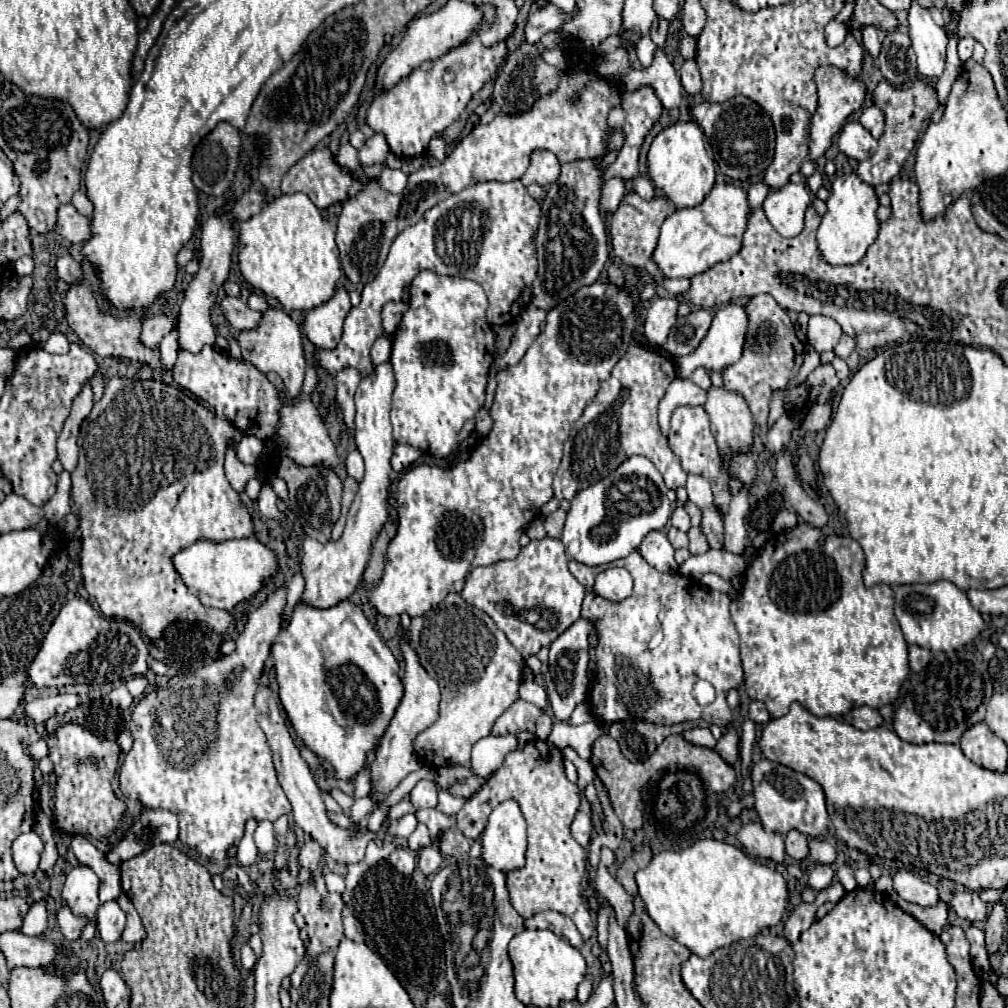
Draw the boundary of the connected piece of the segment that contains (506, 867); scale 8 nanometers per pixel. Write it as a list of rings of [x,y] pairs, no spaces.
[[[506,800],[494,808],[482,832],[482,858],[488,866],[510,872],[524,866],[526,820],[518,802]]]

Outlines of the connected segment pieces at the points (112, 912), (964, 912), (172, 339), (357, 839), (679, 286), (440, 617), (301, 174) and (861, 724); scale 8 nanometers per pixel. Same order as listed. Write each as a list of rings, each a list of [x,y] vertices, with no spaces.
[[[116,900],[104,902],[98,908],[98,934],[104,942],[116,942],[122,936],[122,930],[126,926],[126,914],[118,906]]]
[[[970,890],[954,894],[954,898],[950,902],[950,908],[960,918],[966,918],[970,922],[982,922],[988,916],[988,904],[980,900],[978,892],[970,892]]]
[[[172,330],[160,344],[160,358],[162,358],[162,368],[172,370],[174,362],[178,356],[178,332]]]
[[[262,674],[260,678],[260,688],[258,688],[258,694],[256,694],[256,710],[258,710],[258,724],[262,726],[264,734],[268,736],[268,742],[270,742],[270,748],[274,752],[274,764],[276,764],[276,772],[278,772],[278,780],[292,804],[292,812],[294,812],[294,820],[296,824],[308,832],[322,848],[324,852],[336,860],[338,864],[352,864],[352,862],[358,862],[362,860],[364,856],[364,850],[366,850],[366,842],[360,834],[354,834],[352,830],[344,830],[336,824],[332,824],[326,816],[326,806],[324,806],[324,800],[322,800],[322,792],[308,768],[308,764],[304,762],[304,758],[300,756],[298,748],[294,746],[292,738],[290,738],[290,732],[288,732],[288,726],[286,726],[286,720],[284,716],[280,714],[280,706],[278,706],[278,700],[274,698],[270,686],[268,686],[268,676]]]
[[[678,278],[678,280],[664,280],[662,286],[664,286],[664,290],[666,290],[670,296],[680,296],[680,294],[684,294],[684,292],[690,288],[690,282]]]
[[[450,594],[444,602],[434,606],[430,612],[412,618],[412,624],[408,630],[402,630],[402,638],[410,642],[414,652],[418,654],[420,664],[424,670],[440,684],[442,690],[442,702],[440,702],[440,718],[426,728],[418,738],[414,740],[414,750],[420,756],[420,760],[432,768],[442,766],[464,766],[470,768],[470,750],[472,746],[484,738],[490,736],[490,730],[498,716],[502,716],[512,702],[518,700],[518,686],[522,682],[522,670],[526,666],[524,658],[518,654],[518,650],[508,642],[506,634],[498,630],[494,620],[468,604],[460,594]]]
[[[328,146],[308,152],[282,178],[282,194],[304,192],[318,208],[326,208],[326,206],[334,206],[338,202],[344,202],[350,196],[360,194],[364,190],[364,186],[366,186],[366,182],[354,182],[354,174],[350,170],[344,170],[338,166],[338,162],[334,160],[334,154],[328,150]]]
[[[870,706],[852,708],[852,710],[844,716],[844,720],[846,720],[848,724],[852,724],[854,728],[858,728],[858,730],[870,730],[870,728],[876,728],[876,726],[880,726],[880,724],[884,722],[884,718],[880,716],[880,712],[874,710],[874,708],[870,708]]]

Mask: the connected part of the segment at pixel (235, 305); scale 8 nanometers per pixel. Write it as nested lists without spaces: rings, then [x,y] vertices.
[[[222,296],[220,308],[222,308],[228,324],[236,330],[252,330],[258,326],[258,322],[262,318],[260,312],[250,310],[240,298],[232,298],[232,296]]]

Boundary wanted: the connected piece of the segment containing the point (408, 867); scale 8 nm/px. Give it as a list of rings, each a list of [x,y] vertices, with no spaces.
[[[396,848],[392,854],[390,854],[390,864],[402,872],[404,876],[410,876],[414,866],[416,866],[416,854],[406,850],[406,848]]]

